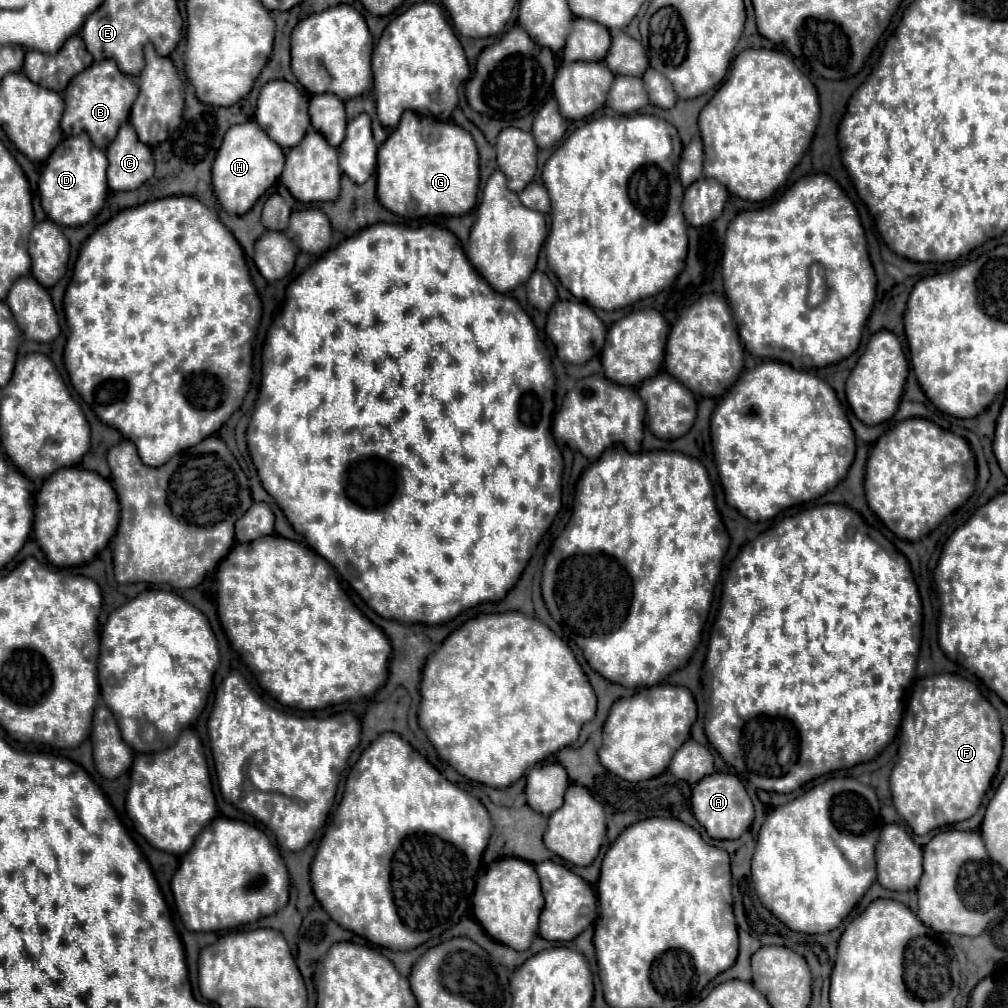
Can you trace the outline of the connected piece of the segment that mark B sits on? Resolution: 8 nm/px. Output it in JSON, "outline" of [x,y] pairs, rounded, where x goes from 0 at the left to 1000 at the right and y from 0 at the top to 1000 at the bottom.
{"outline":[[[102,59],[80,70],[76,76],[70,78],[64,90],[64,112],[61,118],[61,128],[64,134],[78,134],[84,130],[92,144],[98,148],[106,148],[106,144],[114,138],[118,124],[126,122],[130,104],[136,96],[136,84],[130,76],[118,70],[112,59]]]}

